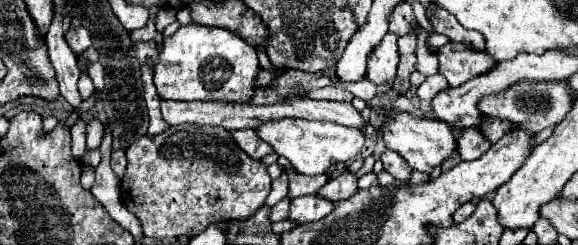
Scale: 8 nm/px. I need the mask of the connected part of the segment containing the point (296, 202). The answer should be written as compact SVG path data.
M304 195L304 197L292 199L288 219L298 225L320 221L332 211L332 207L334 207L334 203L330 203L326 199L318 199L318 195Z

